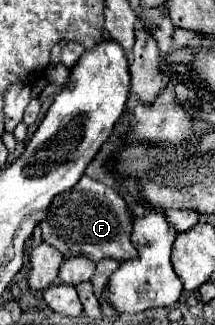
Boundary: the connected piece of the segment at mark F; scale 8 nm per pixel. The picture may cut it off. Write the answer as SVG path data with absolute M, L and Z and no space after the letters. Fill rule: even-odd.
M82 176L72 190L56 196L48 208L46 220L38 226L44 242L60 250L66 258L84 256L92 262L102 258L114 258L118 262L136 258L136 248L130 242L132 214L124 198L116 188L92 180L90 176Z

